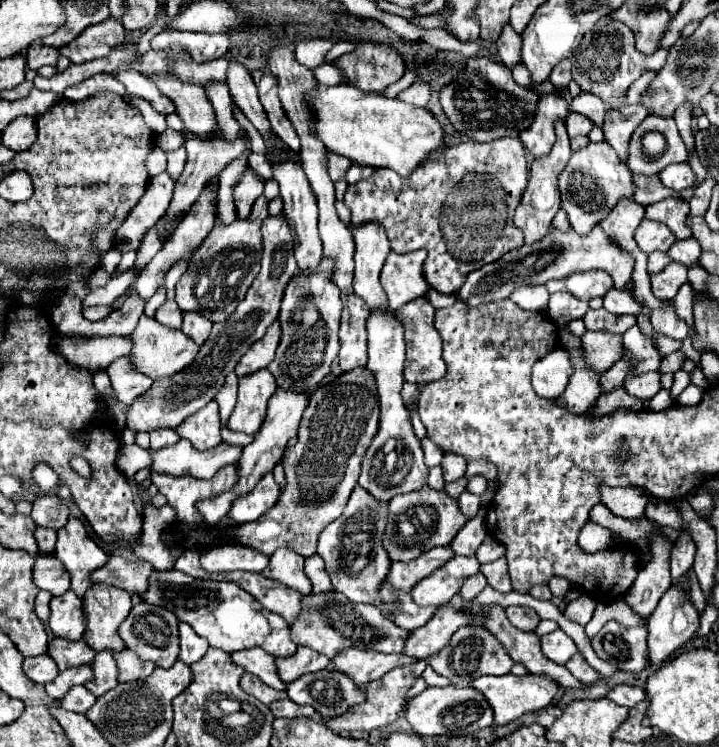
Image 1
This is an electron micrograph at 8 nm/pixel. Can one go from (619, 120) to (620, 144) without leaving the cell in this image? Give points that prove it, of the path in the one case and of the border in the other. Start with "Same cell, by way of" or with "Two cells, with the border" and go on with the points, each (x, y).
Same cell, by way of (615, 132)

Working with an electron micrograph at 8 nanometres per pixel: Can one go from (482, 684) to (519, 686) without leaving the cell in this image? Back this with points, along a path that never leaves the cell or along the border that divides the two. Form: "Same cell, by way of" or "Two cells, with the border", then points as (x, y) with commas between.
Same cell, by way of (492, 681)

